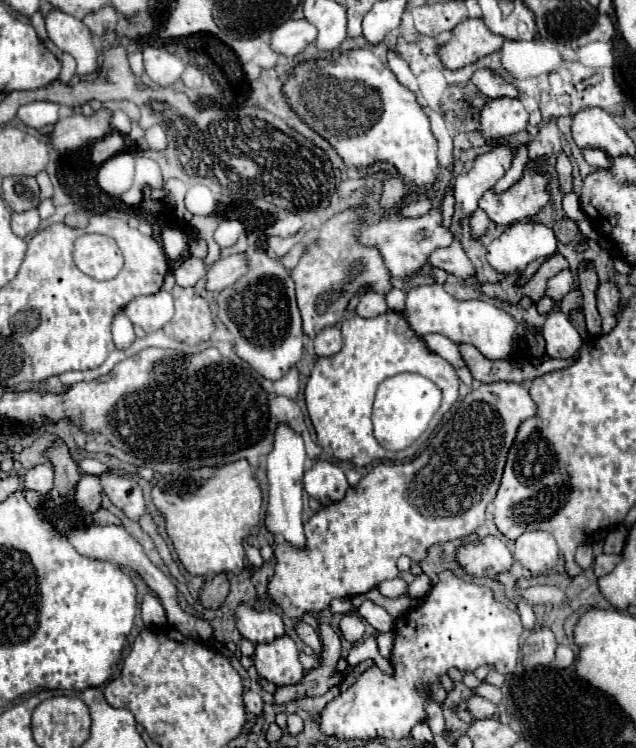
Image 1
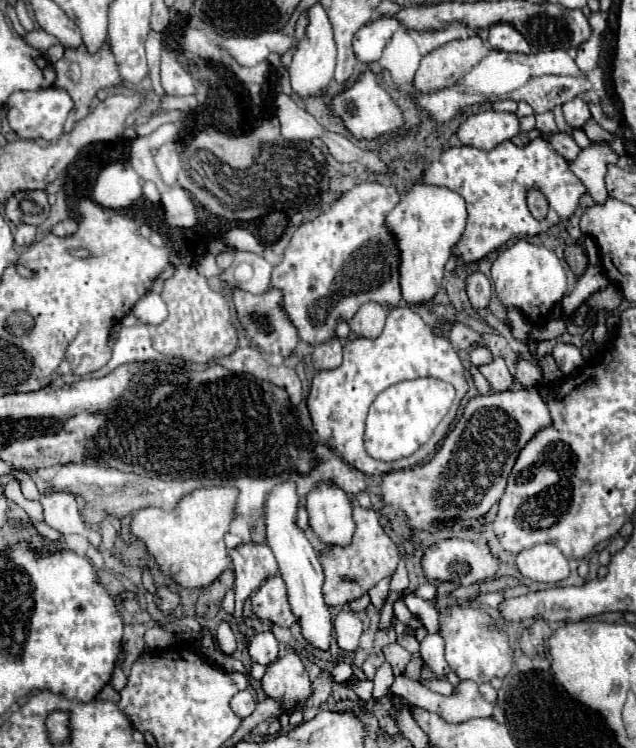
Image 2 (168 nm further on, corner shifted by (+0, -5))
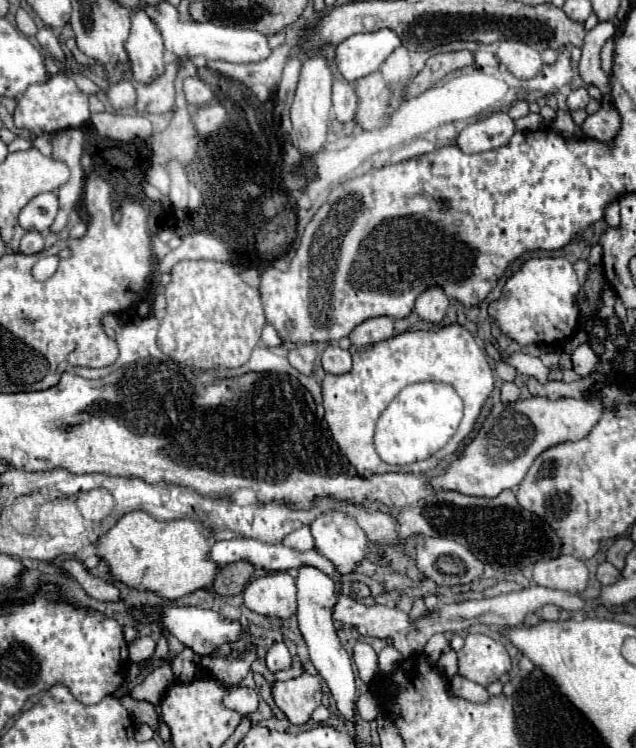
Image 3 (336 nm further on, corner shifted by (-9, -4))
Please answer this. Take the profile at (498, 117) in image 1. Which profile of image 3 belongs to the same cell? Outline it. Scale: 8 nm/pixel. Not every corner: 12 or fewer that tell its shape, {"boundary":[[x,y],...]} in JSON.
{"boundary":[[497,112],[465,126],[457,146],[467,154],[505,146],[513,118]]}

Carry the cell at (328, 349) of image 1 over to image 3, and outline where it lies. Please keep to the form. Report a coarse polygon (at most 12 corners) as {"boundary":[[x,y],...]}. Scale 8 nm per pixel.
{"boundary":[[327,346],[321,360],[325,372],[351,370],[349,350]]}

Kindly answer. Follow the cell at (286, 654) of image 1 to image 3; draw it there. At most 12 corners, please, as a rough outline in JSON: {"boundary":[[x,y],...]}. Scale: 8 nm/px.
{"boundary":[[307,672],[273,684],[291,724],[321,704],[323,680]]}

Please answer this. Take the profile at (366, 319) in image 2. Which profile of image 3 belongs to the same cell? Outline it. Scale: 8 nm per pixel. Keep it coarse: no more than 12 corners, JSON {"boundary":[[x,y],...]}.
{"boundary":[[393,318],[361,322],[351,334],[357,348],[393,336]]}

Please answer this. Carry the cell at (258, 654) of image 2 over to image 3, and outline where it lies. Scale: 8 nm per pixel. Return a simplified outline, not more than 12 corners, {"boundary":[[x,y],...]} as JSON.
{"boundary":[[283,642],[267,650],[267,668],[271,672],[291,666],[291,654]]}

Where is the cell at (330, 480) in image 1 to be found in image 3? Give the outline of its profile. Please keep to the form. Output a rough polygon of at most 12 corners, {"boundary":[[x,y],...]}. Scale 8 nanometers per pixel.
{"boundary":[[341,510],[323,512],[311,534],[341,574],[365,558],[367,536]]}

